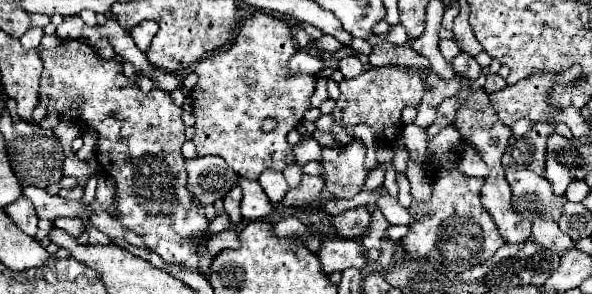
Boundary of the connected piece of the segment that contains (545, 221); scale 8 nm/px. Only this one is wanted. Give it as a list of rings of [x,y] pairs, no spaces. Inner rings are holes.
[[[535,214],[531,222],[533,222],[533,240],[543,244],[545,248],[557,252],[559,256],[565,250],[575,246],[575,242],[557,226],[557,222],[553,222],[541,214]]]

